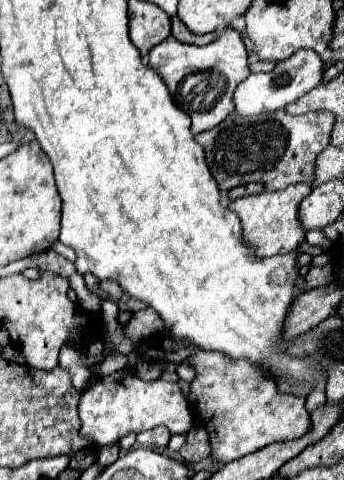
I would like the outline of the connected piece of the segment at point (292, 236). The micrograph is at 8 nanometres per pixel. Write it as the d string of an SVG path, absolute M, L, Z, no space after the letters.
M294 184L280 192L264 190L260 194L242 196L230 202L228 208L236 212L240 218L242 240L246 242L246 246L252 246L258 256L276 256L276 254L288 254L296 250L306 236L302 224L298 222L298 206L310 192L312 192L310 184Z

